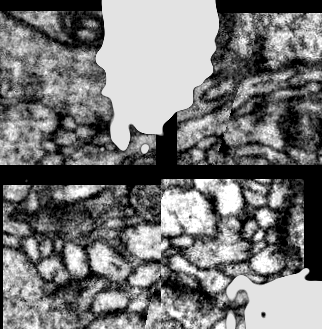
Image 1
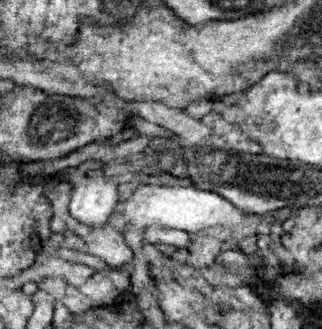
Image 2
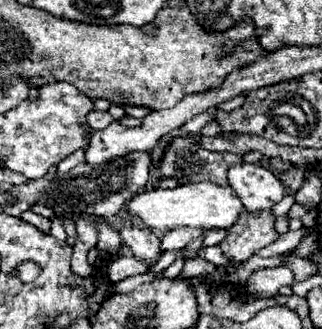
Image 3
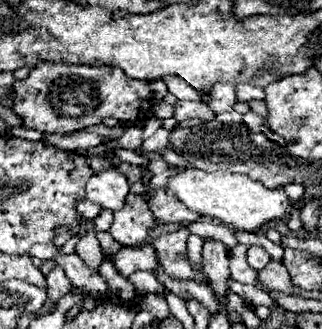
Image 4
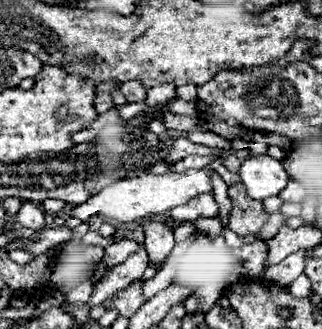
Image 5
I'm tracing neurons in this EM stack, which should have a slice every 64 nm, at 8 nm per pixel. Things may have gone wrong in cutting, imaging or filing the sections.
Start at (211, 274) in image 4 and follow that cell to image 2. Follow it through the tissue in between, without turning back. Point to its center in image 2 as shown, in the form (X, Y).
(205, 248)

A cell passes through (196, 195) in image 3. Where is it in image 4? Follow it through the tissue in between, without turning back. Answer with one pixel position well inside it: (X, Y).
(232, 199)

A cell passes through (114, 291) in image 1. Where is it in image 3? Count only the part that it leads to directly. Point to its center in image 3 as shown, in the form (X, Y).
(121, 269)

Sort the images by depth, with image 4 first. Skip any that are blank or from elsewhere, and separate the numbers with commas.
4, 5, 2, 3, 1

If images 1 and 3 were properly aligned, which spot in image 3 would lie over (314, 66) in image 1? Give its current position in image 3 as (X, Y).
(306, 53)

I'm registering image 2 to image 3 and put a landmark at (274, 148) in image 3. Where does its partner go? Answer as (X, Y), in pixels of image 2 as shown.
(70, 158)

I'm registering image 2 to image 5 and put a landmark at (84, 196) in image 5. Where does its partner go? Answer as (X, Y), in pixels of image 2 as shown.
(250, 206)

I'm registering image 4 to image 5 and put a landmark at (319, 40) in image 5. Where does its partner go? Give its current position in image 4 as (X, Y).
(20, 42)

